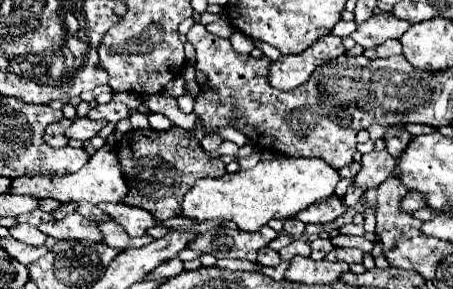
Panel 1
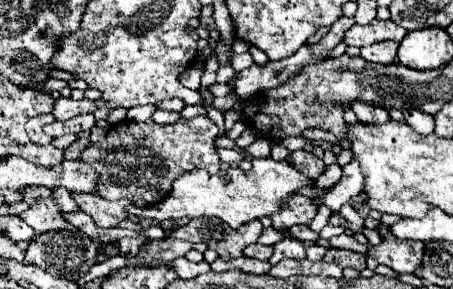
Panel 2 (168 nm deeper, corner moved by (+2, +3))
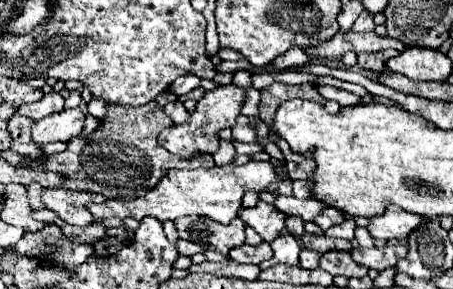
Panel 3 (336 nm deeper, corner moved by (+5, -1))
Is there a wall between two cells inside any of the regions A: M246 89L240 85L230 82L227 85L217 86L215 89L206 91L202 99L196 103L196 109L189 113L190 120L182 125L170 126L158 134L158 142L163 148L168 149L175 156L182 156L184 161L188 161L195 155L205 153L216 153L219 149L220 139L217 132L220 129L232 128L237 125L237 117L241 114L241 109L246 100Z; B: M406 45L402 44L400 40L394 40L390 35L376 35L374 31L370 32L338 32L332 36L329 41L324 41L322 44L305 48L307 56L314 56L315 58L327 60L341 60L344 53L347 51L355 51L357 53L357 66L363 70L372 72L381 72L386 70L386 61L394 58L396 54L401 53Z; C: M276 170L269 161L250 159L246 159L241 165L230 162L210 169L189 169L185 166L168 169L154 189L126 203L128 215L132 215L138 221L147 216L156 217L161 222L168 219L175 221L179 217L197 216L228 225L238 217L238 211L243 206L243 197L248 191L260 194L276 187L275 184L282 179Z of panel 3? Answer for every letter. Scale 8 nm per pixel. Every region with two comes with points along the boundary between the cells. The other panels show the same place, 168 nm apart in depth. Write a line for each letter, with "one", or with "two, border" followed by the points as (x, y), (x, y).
A: one
B: two, border (399, 52), (391, 47), (371, 52), (360, 51), (357, 54)
C: one

